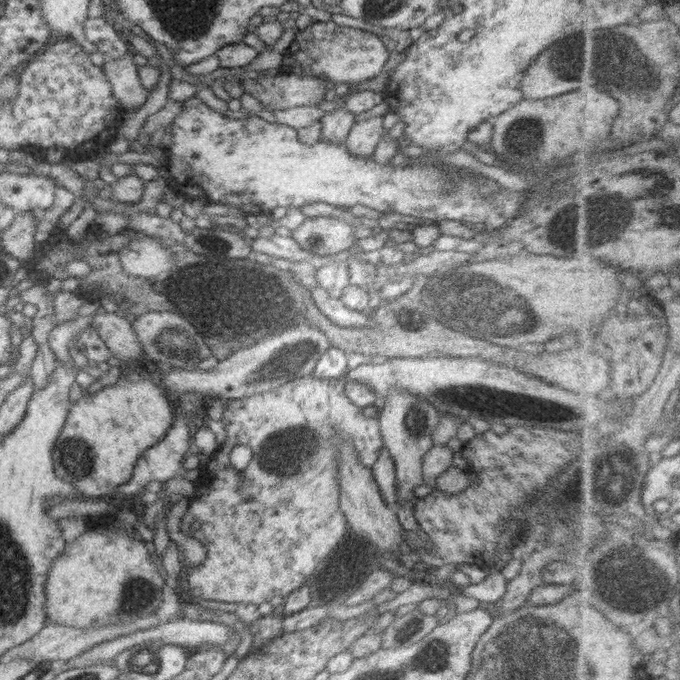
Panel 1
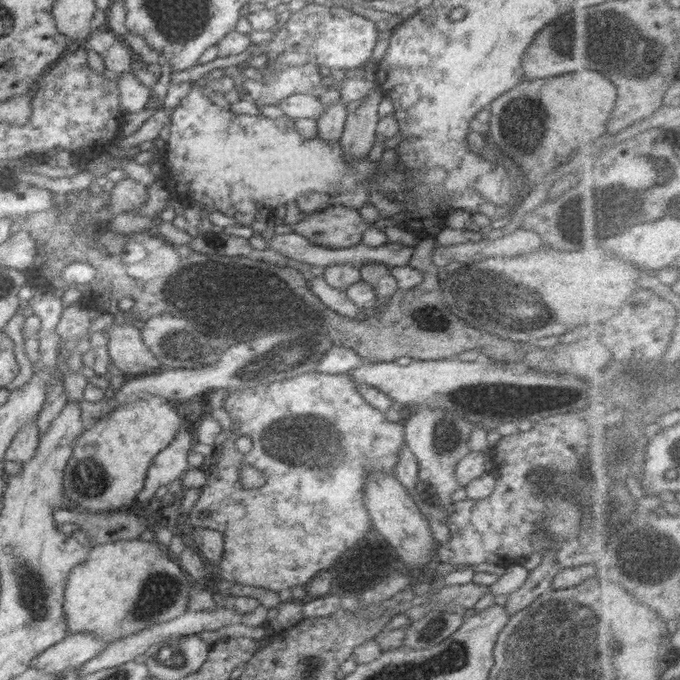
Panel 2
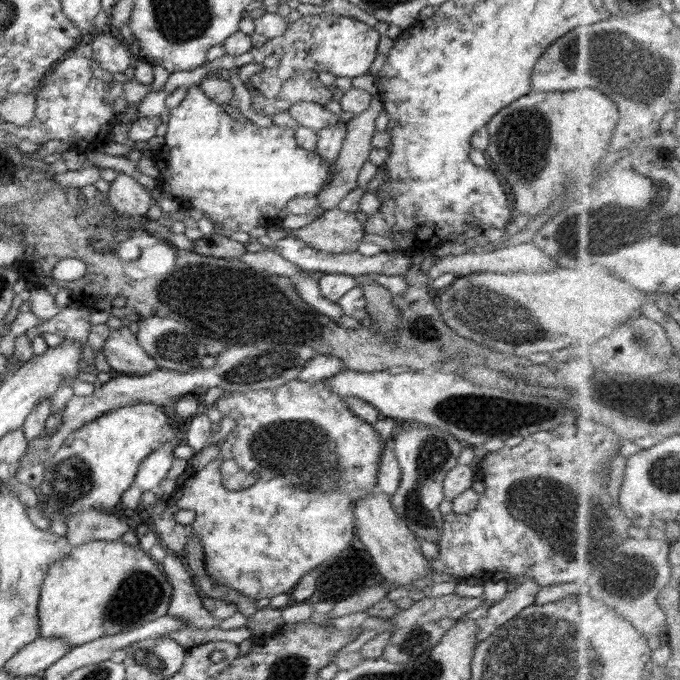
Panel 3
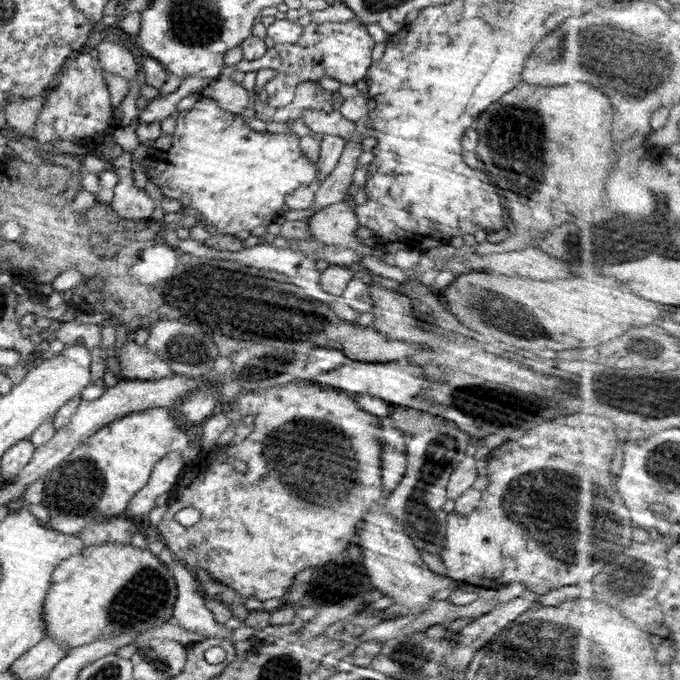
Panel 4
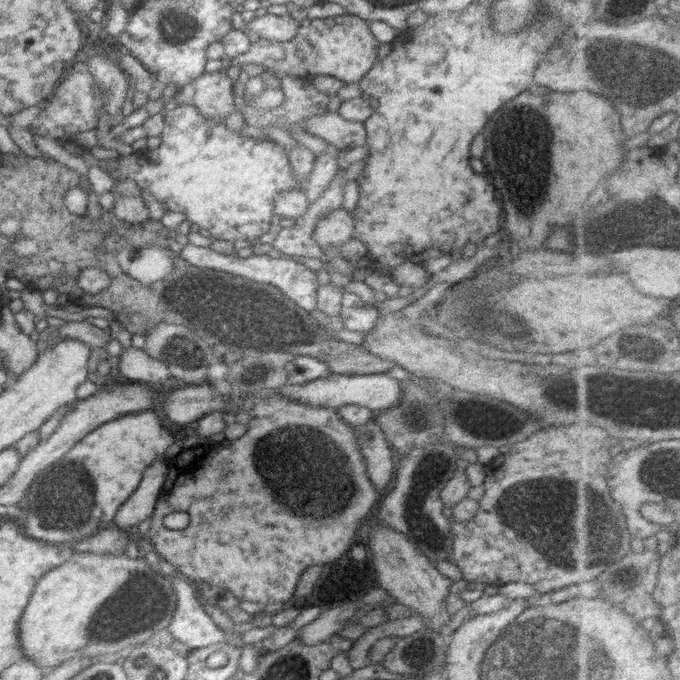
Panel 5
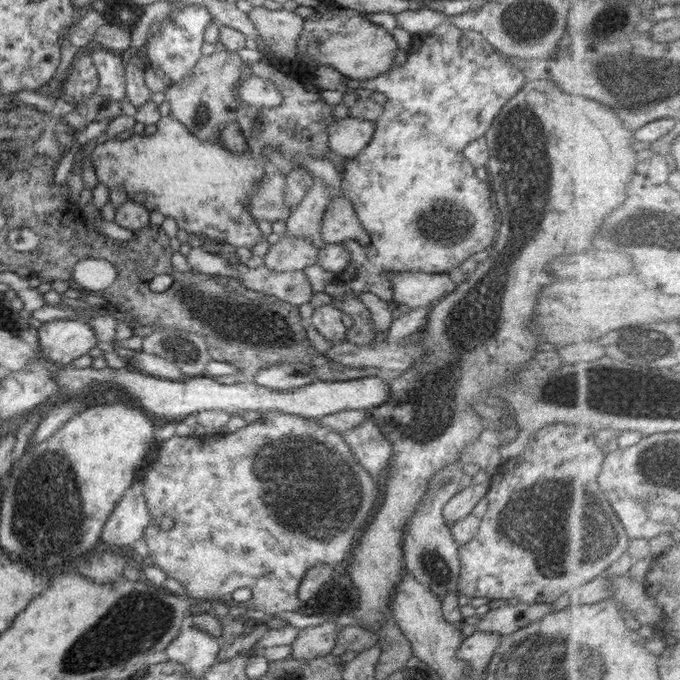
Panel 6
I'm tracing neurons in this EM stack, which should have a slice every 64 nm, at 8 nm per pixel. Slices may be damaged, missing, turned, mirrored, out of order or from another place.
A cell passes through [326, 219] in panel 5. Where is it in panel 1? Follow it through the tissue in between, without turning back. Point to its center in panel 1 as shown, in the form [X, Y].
[331, 236]

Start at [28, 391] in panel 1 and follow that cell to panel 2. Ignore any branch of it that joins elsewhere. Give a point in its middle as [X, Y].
[25, 445]

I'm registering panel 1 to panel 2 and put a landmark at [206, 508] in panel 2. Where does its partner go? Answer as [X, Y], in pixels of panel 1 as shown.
[195, 518]

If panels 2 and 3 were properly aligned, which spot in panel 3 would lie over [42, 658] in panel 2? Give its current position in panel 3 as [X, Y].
[20, 652]

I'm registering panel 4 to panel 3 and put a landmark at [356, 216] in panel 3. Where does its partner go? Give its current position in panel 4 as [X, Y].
[354, 210]

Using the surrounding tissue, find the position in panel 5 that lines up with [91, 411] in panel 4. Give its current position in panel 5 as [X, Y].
[81, 411]

